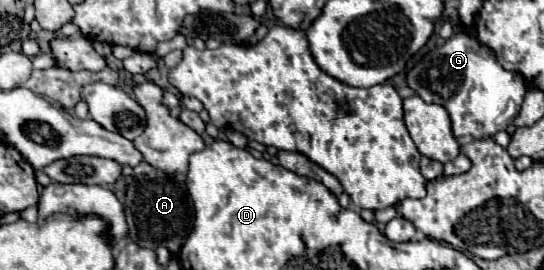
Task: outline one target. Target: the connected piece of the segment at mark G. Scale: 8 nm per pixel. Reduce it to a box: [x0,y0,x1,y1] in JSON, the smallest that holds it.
[407,30,525,139]

